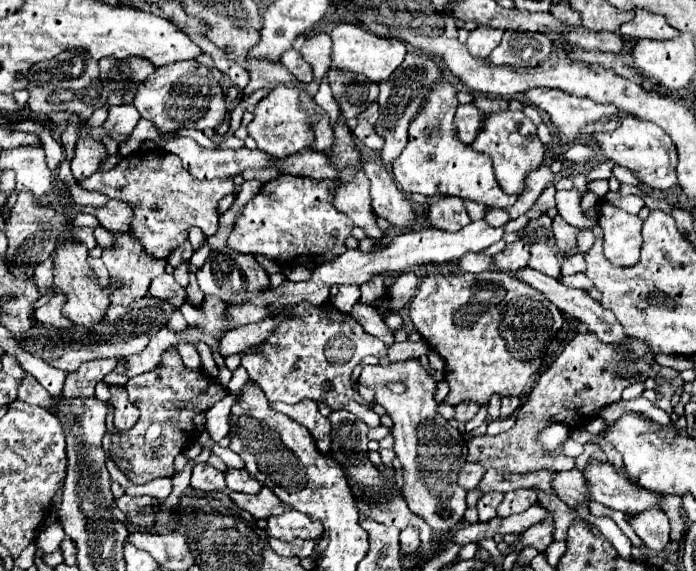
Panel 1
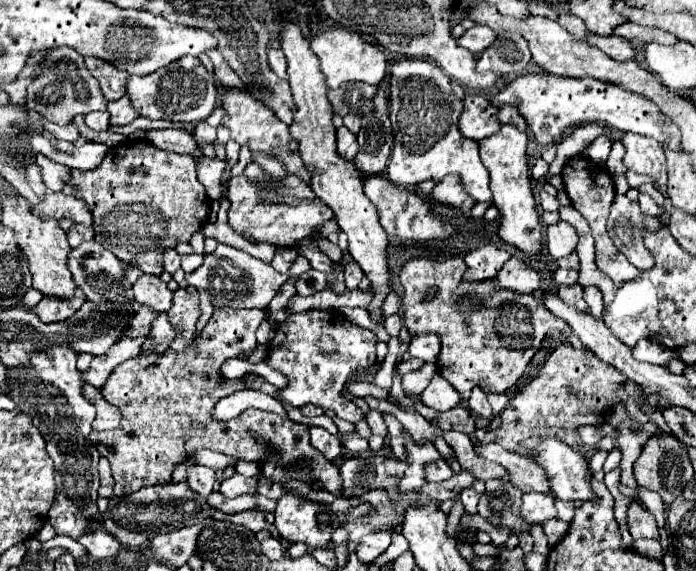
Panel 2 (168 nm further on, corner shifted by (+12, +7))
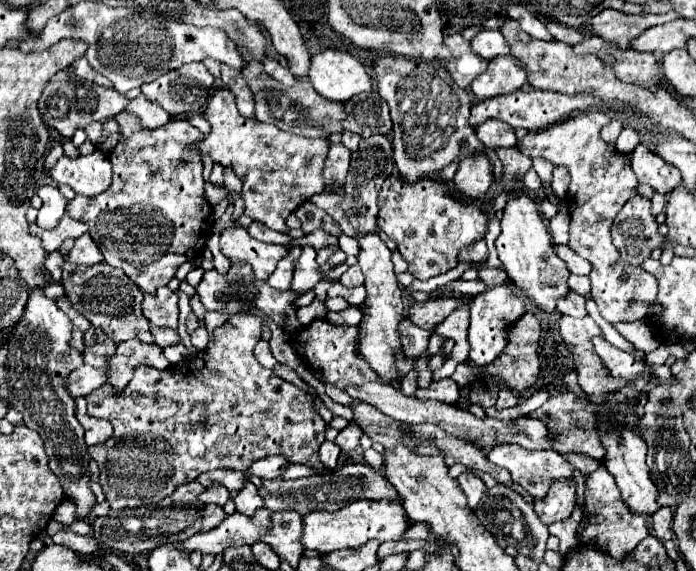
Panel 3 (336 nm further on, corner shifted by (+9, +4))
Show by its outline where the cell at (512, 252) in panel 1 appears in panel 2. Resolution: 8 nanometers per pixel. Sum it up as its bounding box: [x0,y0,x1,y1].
[464,243,510,279]

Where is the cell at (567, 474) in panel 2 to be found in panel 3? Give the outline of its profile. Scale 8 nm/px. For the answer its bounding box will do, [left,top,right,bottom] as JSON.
[487,444,573,498]

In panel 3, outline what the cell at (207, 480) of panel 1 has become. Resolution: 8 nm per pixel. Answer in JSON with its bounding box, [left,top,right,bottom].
[199,486,229,506]

